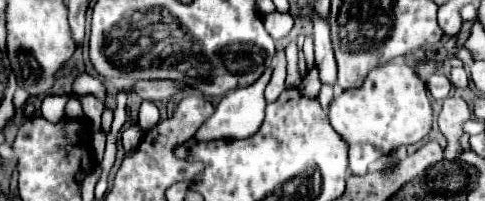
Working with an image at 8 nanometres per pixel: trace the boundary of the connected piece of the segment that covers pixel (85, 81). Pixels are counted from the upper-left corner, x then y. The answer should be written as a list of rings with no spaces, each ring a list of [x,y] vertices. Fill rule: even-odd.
[[[82,73],[82,75],[78,75],[78,77],[74,79],[72,91],[74,91],[76,95],[80,95],[80,97],[84,97],[84,95],[94,95],[94,97],[100,99],[100,101],[106,99],[106,87],[104,87],[104,83],[98,81],[98,79],[94,79],[94,77],[88,75],[88,73]]]

